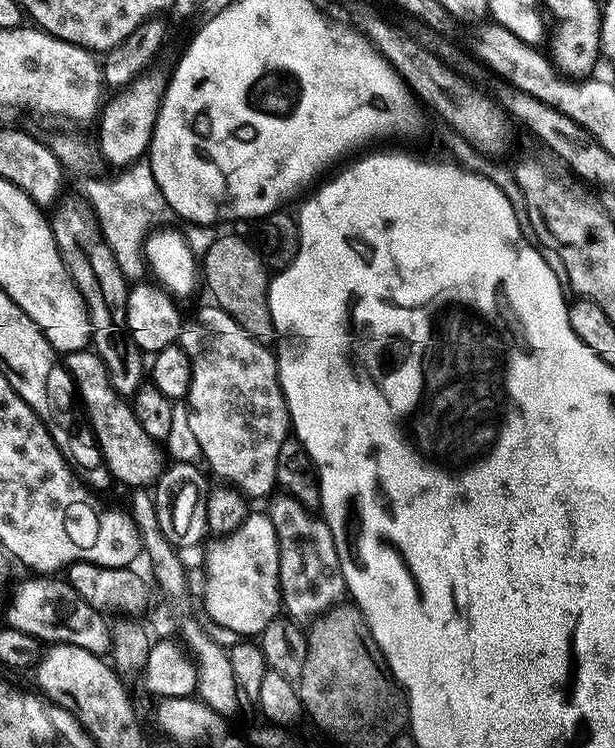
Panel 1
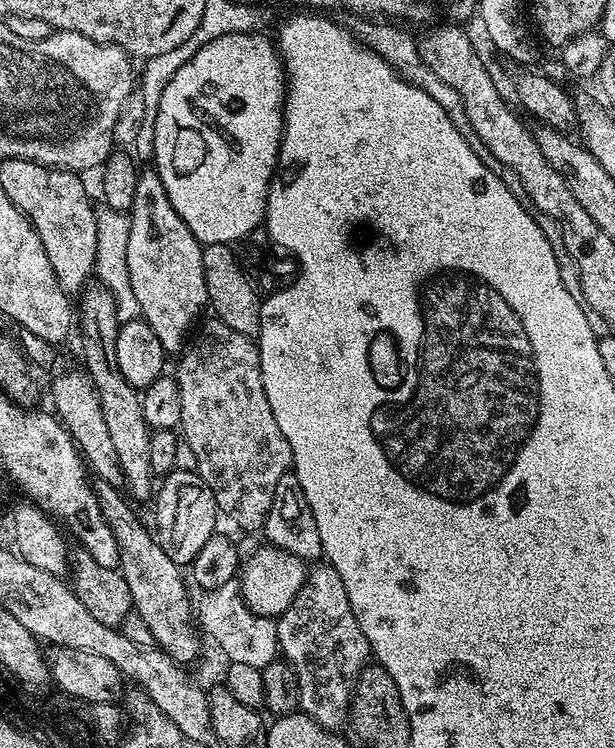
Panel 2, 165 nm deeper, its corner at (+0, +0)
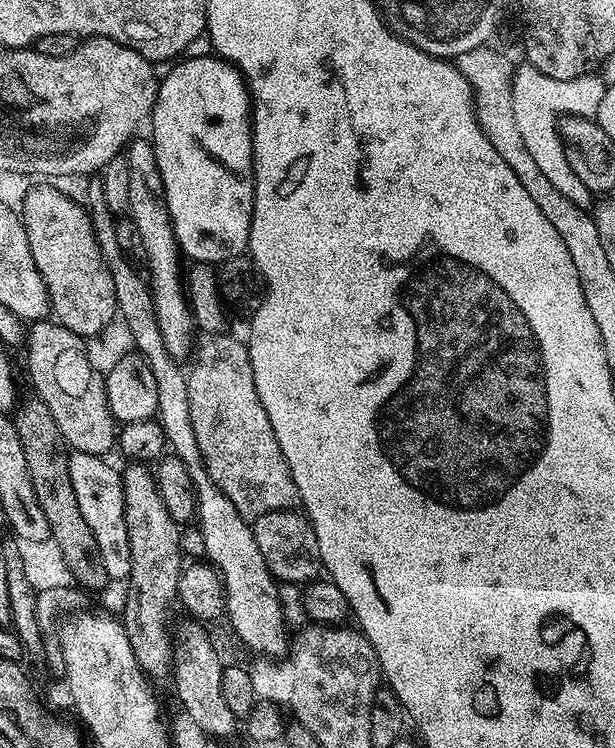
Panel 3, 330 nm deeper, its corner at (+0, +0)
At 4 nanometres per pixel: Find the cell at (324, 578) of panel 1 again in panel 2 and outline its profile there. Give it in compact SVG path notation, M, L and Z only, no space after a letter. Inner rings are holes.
M327 562L313 563L307 569L294 602L290 602L288 609L275 623L279 651L290 665L294 677L299 711L309 716L311 720L316 720L326 729L339 729L339 724L345 723L346 720L354 681L361 668L369 663L370 649L366 634L362 634L362 626L358 626L358 618L354 618L354 610L350 606L346 586L342 586L342 578L338 578L338 570L334 570L334 566Z

